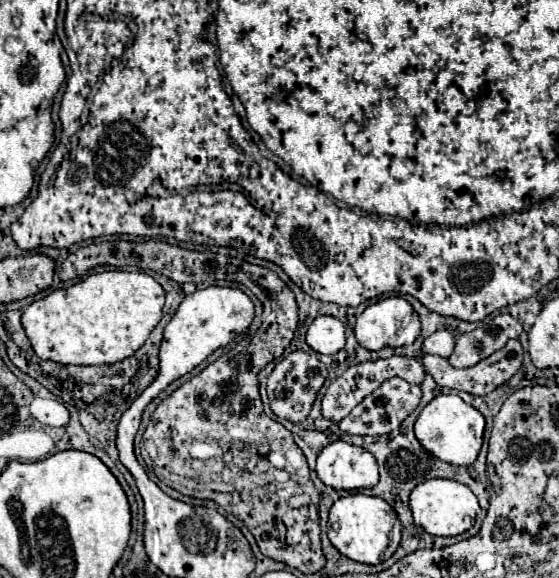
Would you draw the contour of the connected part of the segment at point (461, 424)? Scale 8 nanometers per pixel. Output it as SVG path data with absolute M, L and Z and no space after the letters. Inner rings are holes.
M438 394L422 408L414 424L414 432L418 442L436 458L454 466L468 466L476 462L482 448L484 416L474 406L466 404L458 394Z

